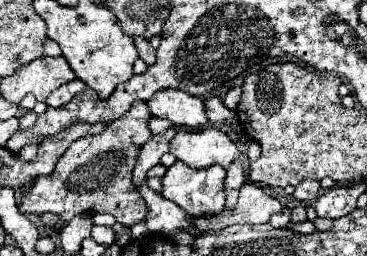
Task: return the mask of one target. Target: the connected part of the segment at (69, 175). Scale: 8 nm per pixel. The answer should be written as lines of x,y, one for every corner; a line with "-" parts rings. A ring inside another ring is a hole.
134,101
130,111
120,119
114,119
106,125
106,129
98,135
84,135
82,139
74,141
64,157
58,161
50,177
38,177
28,191
24,191
20,201
20,213
28,215
44,215
54,213
58,215
58,223
54,225
60,231
64,225
70,223
72,217
80,213
110,213
116,217
118,223
132,227
146,217
146,203
142,201
140,193
132,185
132,169
138,159
140,147
152,137
148,129
150,111
146,109
144,101

